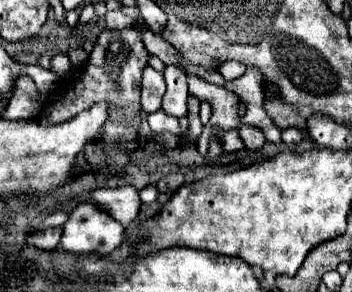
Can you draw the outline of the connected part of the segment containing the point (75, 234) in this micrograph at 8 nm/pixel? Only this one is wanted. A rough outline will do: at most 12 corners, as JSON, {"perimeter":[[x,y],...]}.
{"perimeter":[[92,202],[64,224],[60,248],[110,254],[124,226]]}

